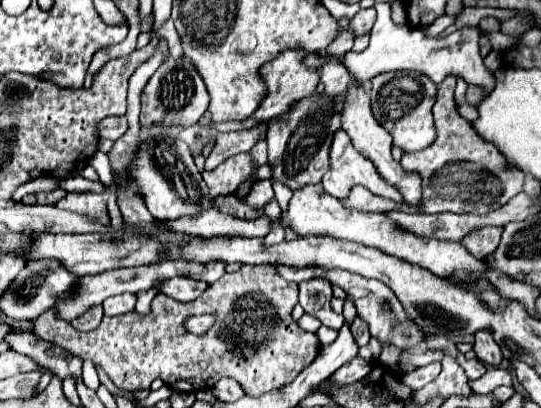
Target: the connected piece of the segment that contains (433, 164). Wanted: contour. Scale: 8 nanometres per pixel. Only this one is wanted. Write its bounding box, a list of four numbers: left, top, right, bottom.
[343,76,523,214]

